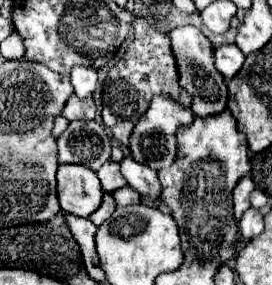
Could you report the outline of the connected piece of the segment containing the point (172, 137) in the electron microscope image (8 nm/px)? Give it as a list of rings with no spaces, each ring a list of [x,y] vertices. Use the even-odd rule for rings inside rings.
[[[154,95],[148,111],[138,119],[136,127],[132,129],[132,137],[130,137],[130,157],[138,163],[148,165],[150,169],[158,171],[162,167],[170,167],[178,155],[178,143],[176,143],[176,131],[182,125],[188,125],[194,119],[194,113],[188,107],[180,105],[176,99],[172,99],[170,95]]]

